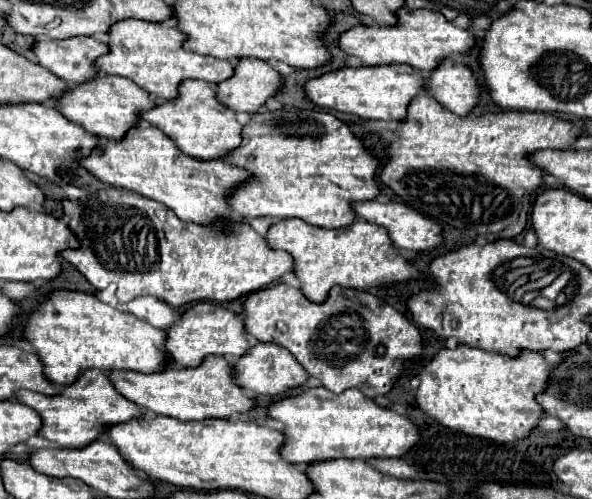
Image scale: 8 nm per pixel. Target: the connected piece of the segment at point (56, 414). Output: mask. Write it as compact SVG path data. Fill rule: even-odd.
M86 369L84 373L80 373L80 377L72 385L66 385L58 395L32 393L24 389L24 393L18 393L16 399L32 407L40 415L42 419L42 427L38 433L40 437L46 437L48 441L54 441L60 447L72 447L72 449L80 449L92 443L94 439L98 439L106 425L122 423L142 415L138 405L122 397L112 387L108 375L102 369Z

